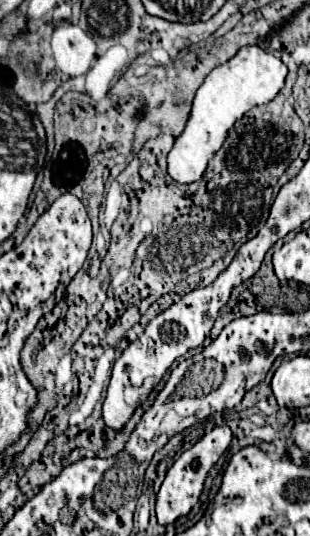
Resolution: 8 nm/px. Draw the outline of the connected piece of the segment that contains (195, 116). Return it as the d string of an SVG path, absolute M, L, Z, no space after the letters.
M250 45L242 47L230 61L224 65L214 67L204 83L198 87L194 101L192 101L192 113L186 123L186 129L176 139L170 155L168 155L168 173L178 183L194 183L202 177L208 161L214 157L214 153L222 147L228 131L232 125L242 119L246 111L252 107L264 105L276 97L276 93L284 87L286 79L286 65L266 53L264 49Z

